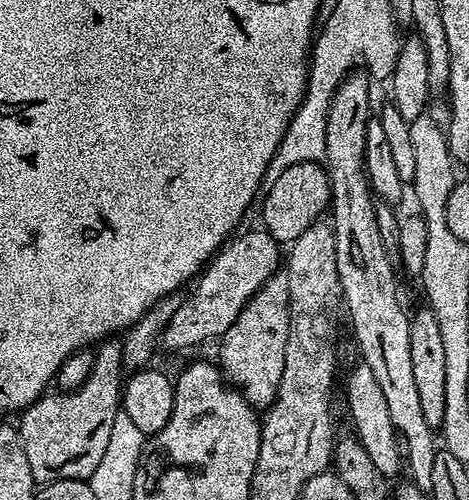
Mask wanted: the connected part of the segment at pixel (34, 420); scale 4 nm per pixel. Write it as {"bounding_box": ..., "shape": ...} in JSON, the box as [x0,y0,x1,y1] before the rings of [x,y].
{"bounding_box":[18,337,126,484],"shape":[[[109,337],[95,348],[90,377],[78,389],[63,393],[45,393],[29,407],[24,408],[19,416],[18,430],[22,449],[26,449],[26,461],[30,461],[30,473],[37,484],[53,483],[54,481],[88,480],[98,469],[98,461],[102,461],[102,453],[106,453],[106,445],[110,442],[110,432],[114,429],[114,421],[120,418],[122,408],[120,396],[122,394],[122,380],[126,375],[126,368],[122,361],[121,340]]]}

